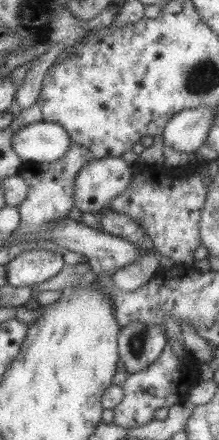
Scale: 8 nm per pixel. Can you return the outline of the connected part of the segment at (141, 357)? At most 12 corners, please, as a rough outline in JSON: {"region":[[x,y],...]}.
{"region":[[157,324],[120,329],[117,353],[125,371],[152,365],[167,340]]}

